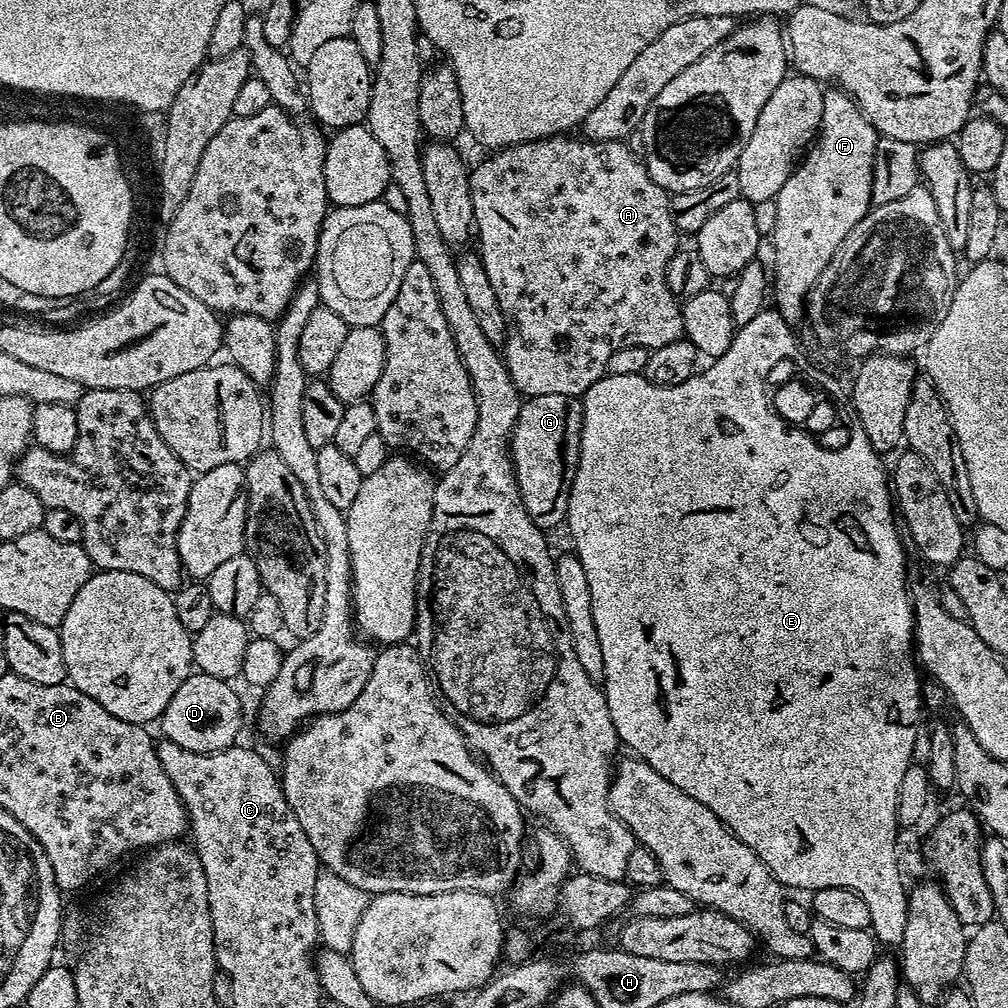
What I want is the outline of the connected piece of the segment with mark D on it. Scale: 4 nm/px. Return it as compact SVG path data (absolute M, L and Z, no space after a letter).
M193 671L186 682L178 686L174 698L170 698L166 710L160 715L158 727L164 731L163 739L178 742L178 746L195 752L217 752L233 747L237 743L240 723L244 720L244 708L240 705L239 694L232 687L227 680Z

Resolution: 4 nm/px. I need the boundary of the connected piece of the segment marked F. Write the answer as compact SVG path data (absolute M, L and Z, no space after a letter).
M829 87L822 102L820 131L775 198L778 218L770 243L776 272L774 268L770 296L776 299L775 311L787 324L799 325L806 312L809 289L834 258L834 250L842 246L842 238L873 207L872 163L877 139L876 127L858 105L839 88Z

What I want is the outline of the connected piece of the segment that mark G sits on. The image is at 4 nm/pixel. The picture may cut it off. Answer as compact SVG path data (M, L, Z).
M542 394L527 397L520 405L512 431L512 469L516 472L526 514L530 514L539 528L551 530L555 524L565 523L578 466L583 421L584 405L579 396Z

